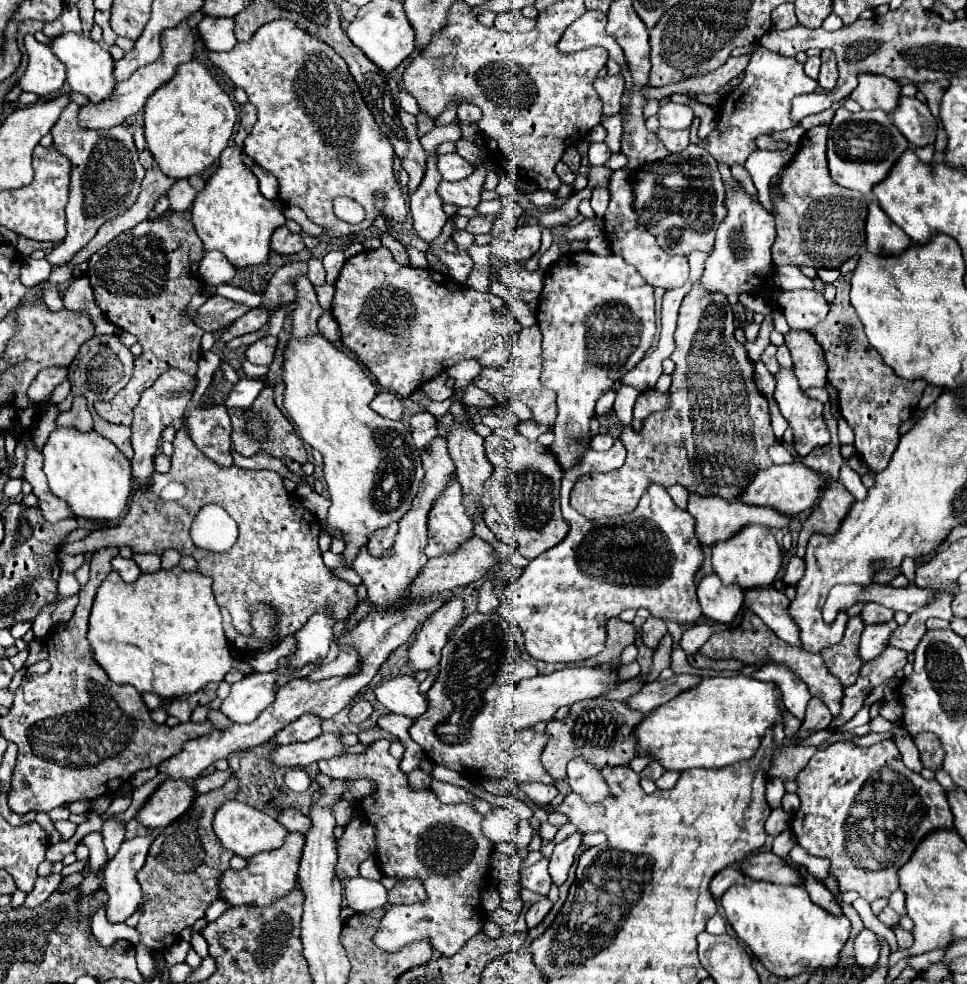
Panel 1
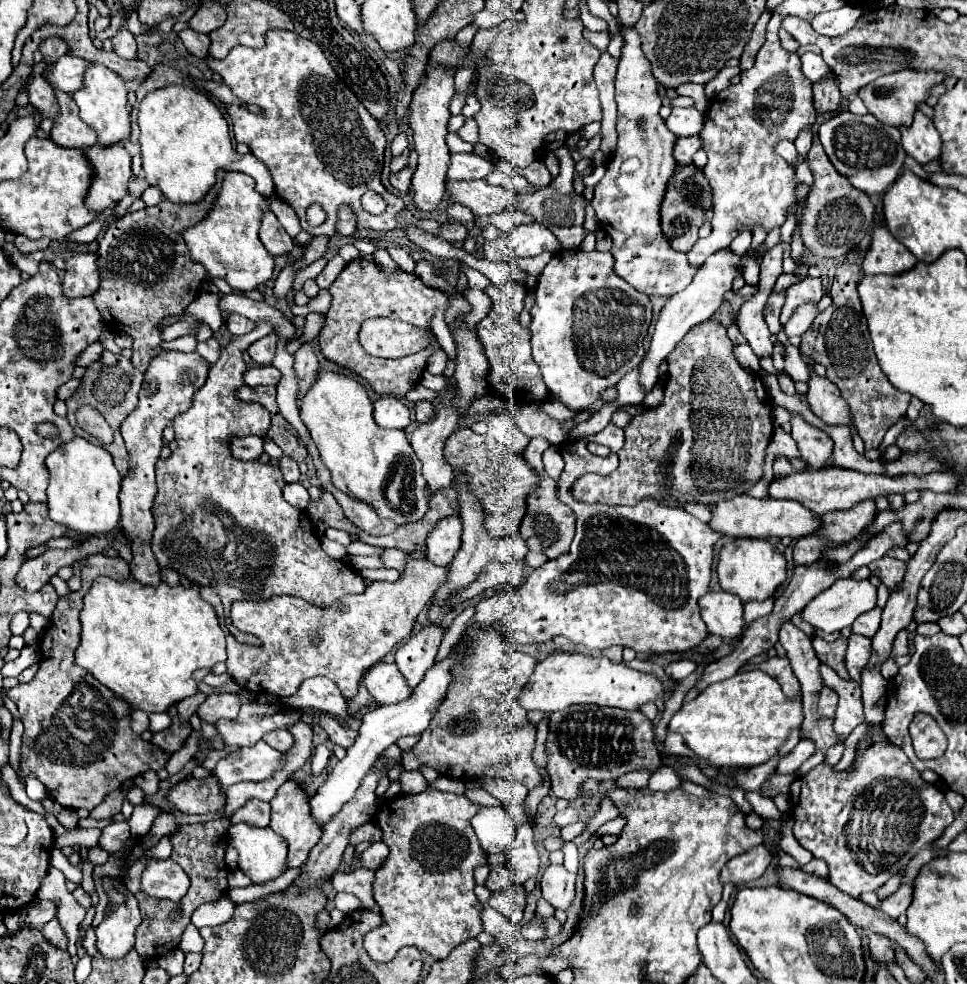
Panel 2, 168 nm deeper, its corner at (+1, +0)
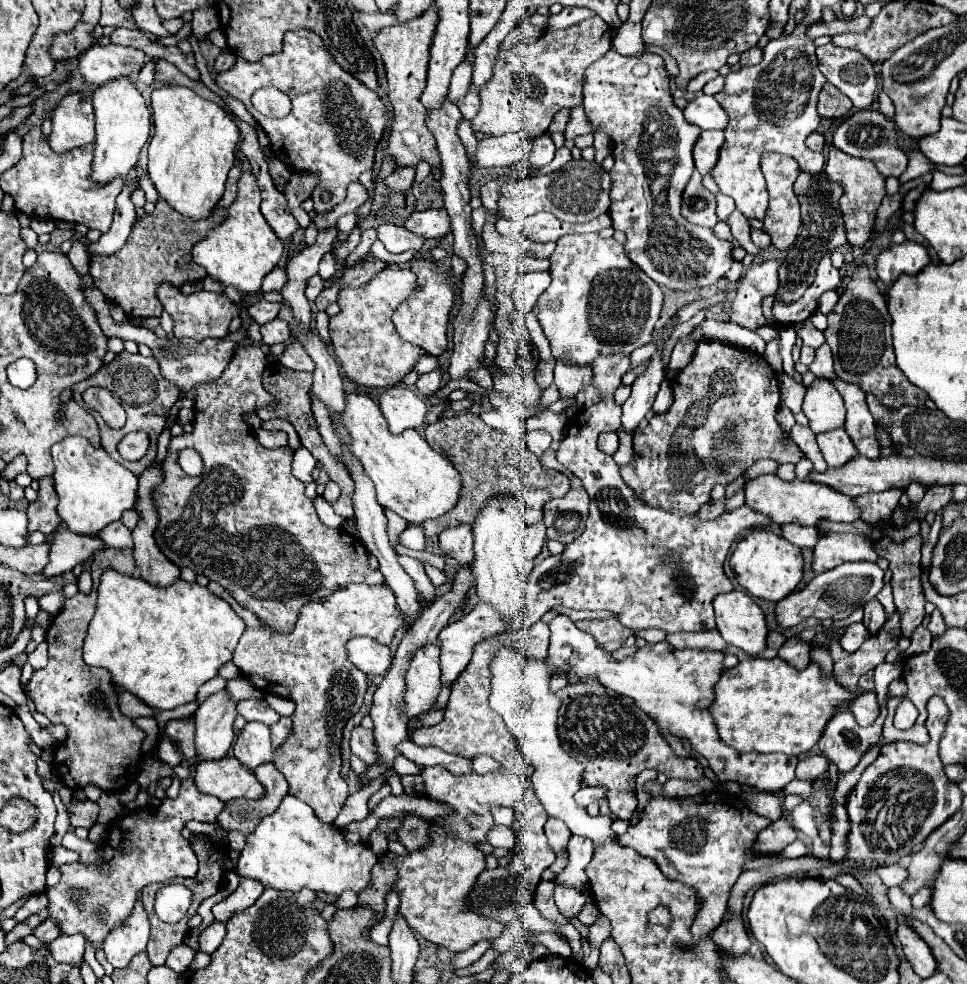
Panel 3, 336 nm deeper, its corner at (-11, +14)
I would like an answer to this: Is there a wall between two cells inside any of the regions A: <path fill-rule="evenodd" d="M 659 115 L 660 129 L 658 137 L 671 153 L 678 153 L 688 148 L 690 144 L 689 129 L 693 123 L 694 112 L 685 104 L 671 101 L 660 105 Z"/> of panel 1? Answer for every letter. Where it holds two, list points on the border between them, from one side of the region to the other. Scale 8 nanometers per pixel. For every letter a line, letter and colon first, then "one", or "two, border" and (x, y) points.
A: two, border (660, 127), (674, 130), (688, 129)

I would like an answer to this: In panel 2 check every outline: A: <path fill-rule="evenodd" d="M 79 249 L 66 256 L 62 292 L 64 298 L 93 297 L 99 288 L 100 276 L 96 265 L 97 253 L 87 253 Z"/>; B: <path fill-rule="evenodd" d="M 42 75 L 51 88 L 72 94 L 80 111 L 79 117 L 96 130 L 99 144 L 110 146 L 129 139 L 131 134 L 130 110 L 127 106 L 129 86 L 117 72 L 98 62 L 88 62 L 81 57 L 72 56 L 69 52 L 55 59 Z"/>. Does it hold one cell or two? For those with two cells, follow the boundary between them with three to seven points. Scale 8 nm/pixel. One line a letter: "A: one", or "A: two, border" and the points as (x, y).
A: one
B: two, border (88, 62), (83, 71), (82, 84), (71, 93)

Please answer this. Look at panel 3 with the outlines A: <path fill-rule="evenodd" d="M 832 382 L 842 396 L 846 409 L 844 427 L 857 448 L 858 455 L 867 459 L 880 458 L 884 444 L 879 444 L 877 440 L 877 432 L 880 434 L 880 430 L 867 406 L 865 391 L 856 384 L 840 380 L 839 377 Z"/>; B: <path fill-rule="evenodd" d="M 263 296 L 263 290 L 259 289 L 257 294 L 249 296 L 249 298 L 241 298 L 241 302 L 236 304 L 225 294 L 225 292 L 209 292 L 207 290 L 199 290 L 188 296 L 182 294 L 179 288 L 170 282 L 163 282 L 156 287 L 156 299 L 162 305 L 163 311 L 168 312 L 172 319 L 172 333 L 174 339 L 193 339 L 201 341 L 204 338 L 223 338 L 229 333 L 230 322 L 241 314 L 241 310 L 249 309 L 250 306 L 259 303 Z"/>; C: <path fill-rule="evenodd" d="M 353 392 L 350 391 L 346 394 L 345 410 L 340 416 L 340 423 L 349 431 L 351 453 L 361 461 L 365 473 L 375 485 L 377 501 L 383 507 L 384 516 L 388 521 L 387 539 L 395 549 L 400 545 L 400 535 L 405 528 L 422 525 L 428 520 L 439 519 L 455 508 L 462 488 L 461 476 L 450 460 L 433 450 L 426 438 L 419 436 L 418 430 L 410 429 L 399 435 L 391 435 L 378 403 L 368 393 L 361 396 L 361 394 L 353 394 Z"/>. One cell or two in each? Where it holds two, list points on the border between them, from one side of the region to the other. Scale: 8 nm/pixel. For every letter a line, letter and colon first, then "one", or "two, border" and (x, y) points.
A: one
B: one
C: two, border (384, 509), (386, 508), (397, 514), (408, 525)

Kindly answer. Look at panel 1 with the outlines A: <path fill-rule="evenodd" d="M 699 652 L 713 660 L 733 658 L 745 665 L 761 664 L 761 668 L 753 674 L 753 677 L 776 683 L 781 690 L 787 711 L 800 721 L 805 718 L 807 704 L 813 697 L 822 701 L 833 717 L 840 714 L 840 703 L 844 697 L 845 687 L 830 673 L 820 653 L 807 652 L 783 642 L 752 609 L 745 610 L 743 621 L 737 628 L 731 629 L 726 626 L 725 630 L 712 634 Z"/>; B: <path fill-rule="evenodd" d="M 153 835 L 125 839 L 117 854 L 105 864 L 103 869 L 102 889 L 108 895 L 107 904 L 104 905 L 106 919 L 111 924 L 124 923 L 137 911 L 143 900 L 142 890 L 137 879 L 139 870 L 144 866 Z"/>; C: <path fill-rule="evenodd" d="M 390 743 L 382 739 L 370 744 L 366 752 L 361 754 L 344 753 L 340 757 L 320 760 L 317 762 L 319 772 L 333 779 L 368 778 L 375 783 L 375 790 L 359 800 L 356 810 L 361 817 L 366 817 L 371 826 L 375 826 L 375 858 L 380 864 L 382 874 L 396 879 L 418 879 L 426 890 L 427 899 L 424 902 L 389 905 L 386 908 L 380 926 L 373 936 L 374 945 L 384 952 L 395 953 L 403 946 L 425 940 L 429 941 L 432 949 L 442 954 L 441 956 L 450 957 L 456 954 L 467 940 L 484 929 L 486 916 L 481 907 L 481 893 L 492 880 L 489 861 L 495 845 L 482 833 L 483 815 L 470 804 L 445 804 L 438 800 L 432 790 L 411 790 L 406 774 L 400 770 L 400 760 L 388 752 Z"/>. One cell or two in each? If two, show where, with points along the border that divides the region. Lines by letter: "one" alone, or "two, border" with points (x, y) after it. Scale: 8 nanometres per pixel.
A: two, border (761, 664), (769, 661), (784, 664), (804, 682), (812, 697)
B: one
C: one

